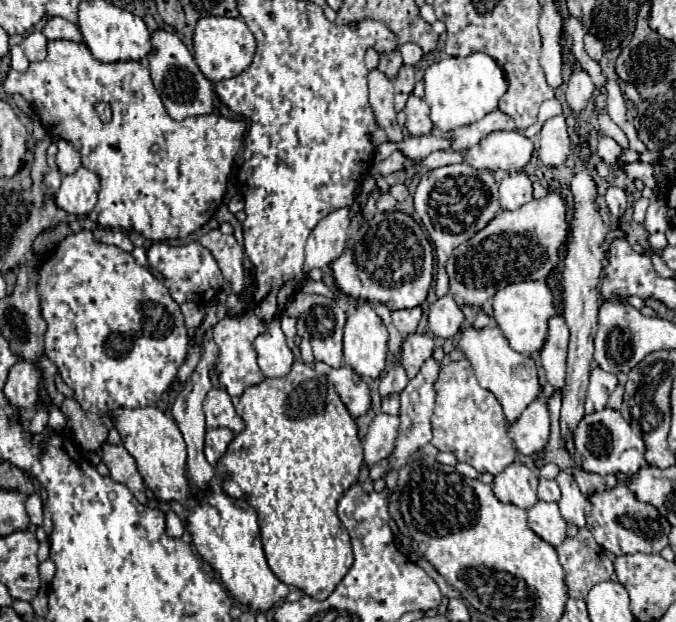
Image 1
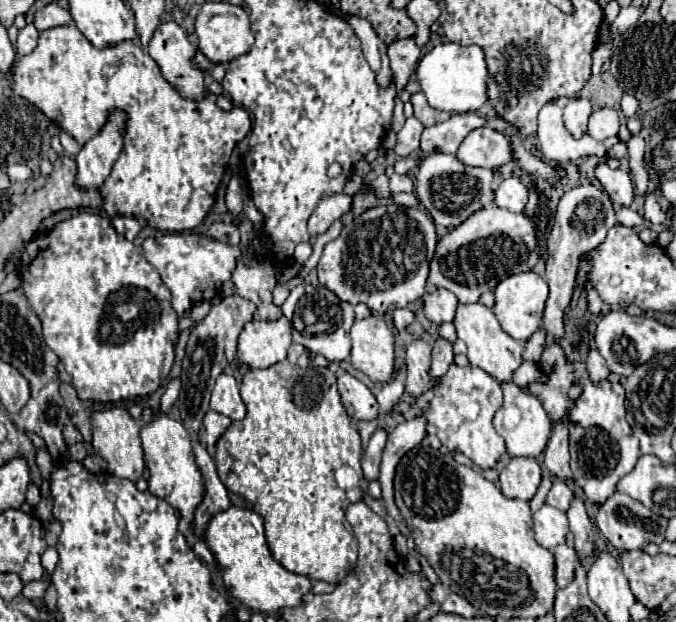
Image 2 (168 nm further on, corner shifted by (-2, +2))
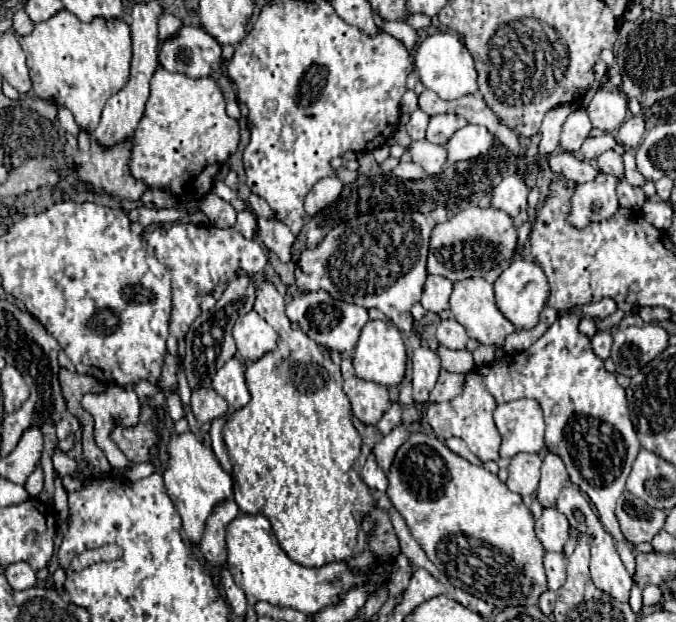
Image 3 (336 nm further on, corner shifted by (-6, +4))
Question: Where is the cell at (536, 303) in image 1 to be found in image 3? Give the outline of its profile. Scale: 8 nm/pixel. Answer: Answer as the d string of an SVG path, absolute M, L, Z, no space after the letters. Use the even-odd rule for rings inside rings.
M514 260L502 274L500 278L494 282L494 290L496 290L496 304L498 310L518 328L518 330L532 330L538 324L540 312L548 302L548 280L546 274L542 272L542 268L536 262L528 262L528 260Z

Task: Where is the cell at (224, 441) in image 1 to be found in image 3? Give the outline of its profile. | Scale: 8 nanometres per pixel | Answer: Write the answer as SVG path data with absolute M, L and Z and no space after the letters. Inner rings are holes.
M200 388L192 392L192 412L198 420L198 424L210 424L216 418L226 416L228 404L222 396L218 396L212 388Z

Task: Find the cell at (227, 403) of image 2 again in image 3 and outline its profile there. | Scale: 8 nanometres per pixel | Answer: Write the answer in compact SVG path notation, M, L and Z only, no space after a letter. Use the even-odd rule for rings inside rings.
M238 358L228 360L212 380L214 390L228 402L232 410L240 410L250 402L250 394L244 382L244 368Z

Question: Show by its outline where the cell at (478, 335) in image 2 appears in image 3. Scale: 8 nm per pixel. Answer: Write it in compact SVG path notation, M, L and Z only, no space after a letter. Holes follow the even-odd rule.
M468 278L468 280L456 282L454 284L454 292L450 296L450 310L452 310L454 318L466 328L468 336L474 338L474 340L478 340L478 344L482 344L482 346L502 348L504 346L504 338L508 334L516 332L514 324L508 322L502 316L502 312L496 308L494 288L484 278Z

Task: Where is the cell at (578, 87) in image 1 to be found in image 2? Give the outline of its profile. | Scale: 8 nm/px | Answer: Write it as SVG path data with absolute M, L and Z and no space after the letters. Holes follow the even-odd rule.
M578 98L578 100L570 100L564 108L564 124L566 130L574 136L574 138L582 138L586 134L586 124L588 124L588 116L592 114L592 104L588 98Z

